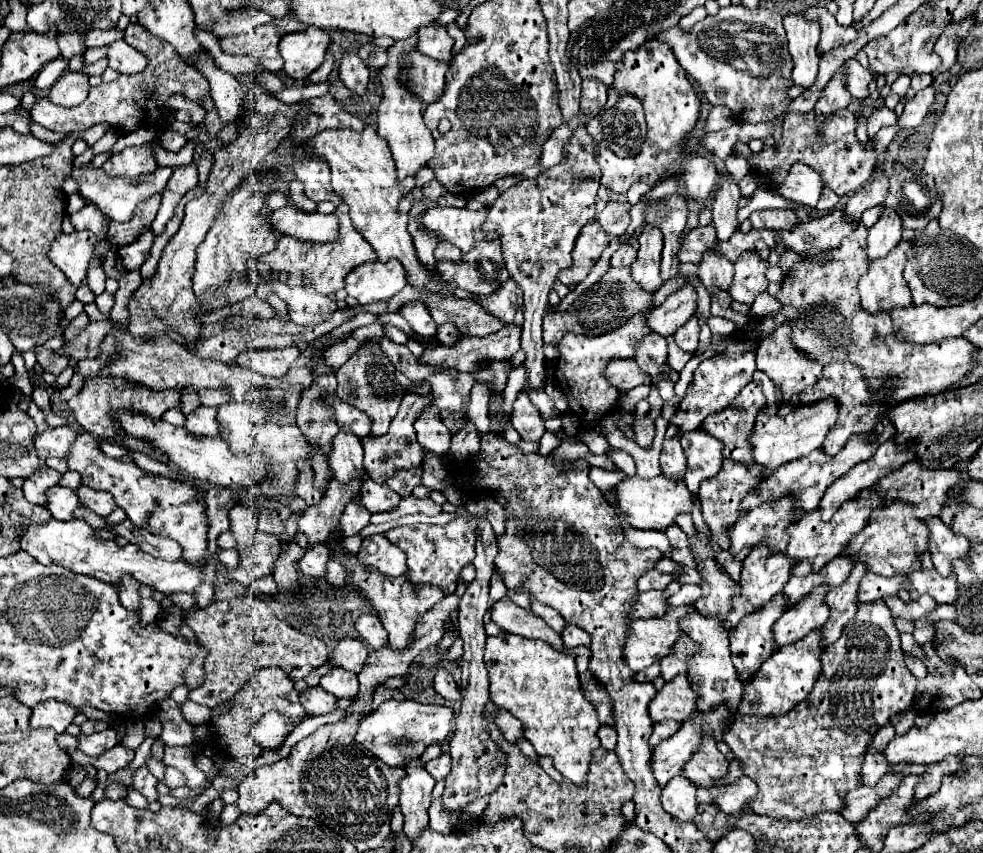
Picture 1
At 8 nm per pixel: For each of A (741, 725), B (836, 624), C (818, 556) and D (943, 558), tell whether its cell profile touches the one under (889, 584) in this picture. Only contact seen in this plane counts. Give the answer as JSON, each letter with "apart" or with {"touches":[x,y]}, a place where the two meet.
{"A":{"touches":[871,602]},"B":{"touches":[859,587]},"C":"apart","D":"apart"}

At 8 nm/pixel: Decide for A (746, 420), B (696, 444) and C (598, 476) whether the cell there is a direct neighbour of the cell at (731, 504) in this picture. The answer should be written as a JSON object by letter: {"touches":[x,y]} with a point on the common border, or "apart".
{"A":{"touches":[737,462]},"B":{"touches":[710,477]},"C":"apart"}

